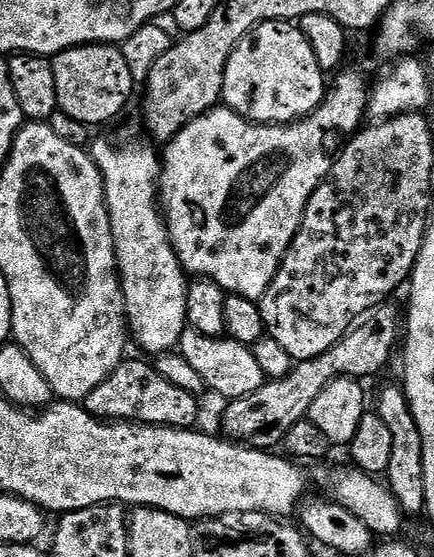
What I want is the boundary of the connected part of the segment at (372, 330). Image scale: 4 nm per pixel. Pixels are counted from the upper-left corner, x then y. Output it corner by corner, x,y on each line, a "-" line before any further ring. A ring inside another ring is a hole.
391,304
378,305
346,333
337,344
329,347
329,351
325,351
325,355
317,355
313,359
298,362
285,379
264,380
263,385
257,387
257,391
253,391
253,395
228,400
226,402
227,410
223,413
223,429
227,432
224,434
240,445
249,445
253,449
274,450
276,447
282,446
285,435
289,435
289,431
293,431
296,423
307,420
309,407
313,407
317,395
321,395
321,391
325,391
325,387
329,387
329,383
333,383
339,377
368,379
367,377
377,376
390,363
391,356
394,353
396,356
397,346
401,341
401,309
400,306
398,309
397,306

